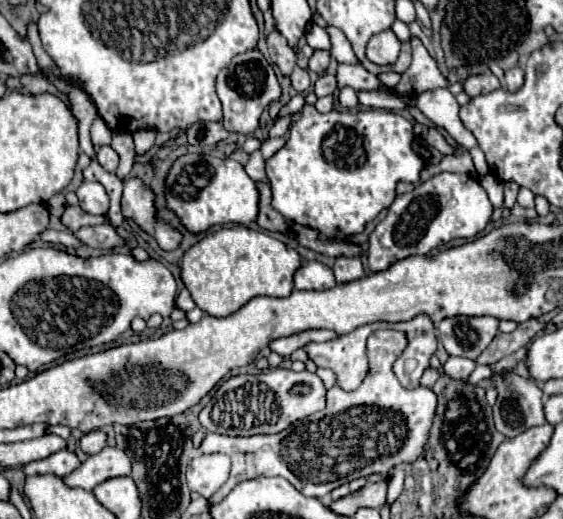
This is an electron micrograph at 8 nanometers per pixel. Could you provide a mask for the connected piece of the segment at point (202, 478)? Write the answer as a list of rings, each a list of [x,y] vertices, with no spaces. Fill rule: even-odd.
[[[203,454],[187,470],[187,484],[193,492],[211,498],[229,476],[231,460],[227,454]]]

